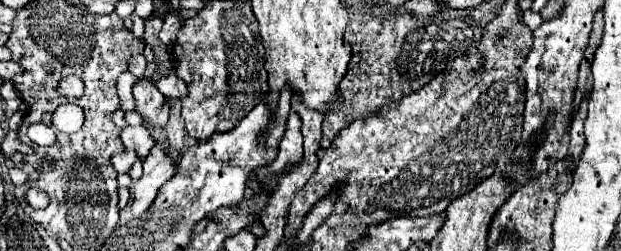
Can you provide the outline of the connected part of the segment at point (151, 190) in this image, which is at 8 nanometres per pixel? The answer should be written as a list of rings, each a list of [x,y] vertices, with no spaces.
[[[156,143],[150,155],[144,161],[144,175],[136,181],[134,185],[134,195],[130,199],[132,213],[134,217],[140,217],[146,213],[152,205],[154,199],[160,191],[160,187],[174,177],[174,163],[166,157],[168,155],[168,145],[166,143]]]

